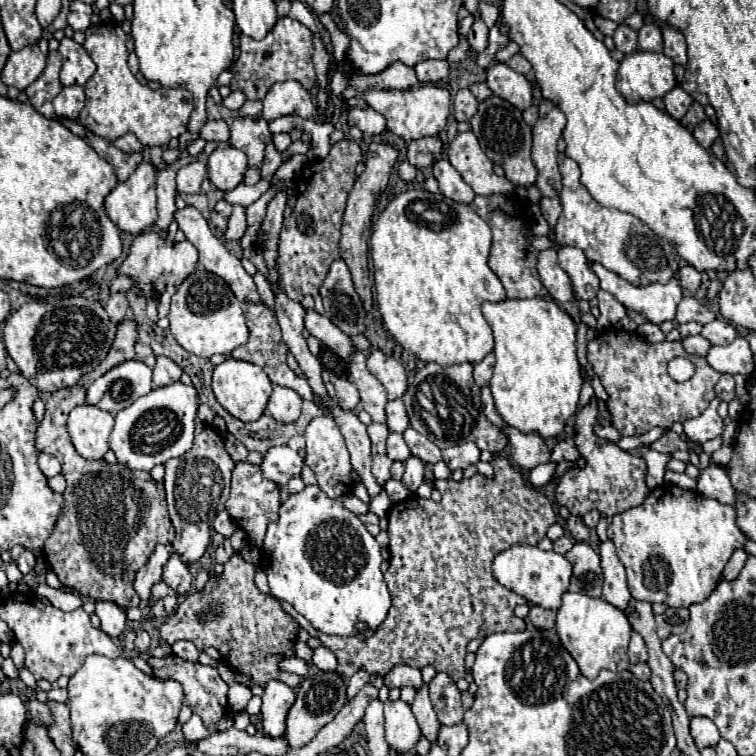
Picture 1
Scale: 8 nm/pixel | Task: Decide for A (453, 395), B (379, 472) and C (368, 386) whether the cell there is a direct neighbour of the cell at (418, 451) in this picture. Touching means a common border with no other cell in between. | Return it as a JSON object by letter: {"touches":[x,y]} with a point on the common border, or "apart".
{"A":{"touches":[426,436]},"B":"apart","C":"apart"}

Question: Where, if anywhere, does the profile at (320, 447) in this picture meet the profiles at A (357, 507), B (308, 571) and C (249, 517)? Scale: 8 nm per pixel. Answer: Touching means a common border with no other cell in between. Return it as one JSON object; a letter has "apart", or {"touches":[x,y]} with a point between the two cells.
{"A":{"touches":[344,494]},"B":{"touches":[325,493]},"C":"apart"}

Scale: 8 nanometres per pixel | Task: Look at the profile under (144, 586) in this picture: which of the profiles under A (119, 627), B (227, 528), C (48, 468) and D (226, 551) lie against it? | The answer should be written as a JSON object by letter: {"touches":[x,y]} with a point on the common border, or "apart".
{"A":"apart","B":"apart","C":"apart","D":"apart"}

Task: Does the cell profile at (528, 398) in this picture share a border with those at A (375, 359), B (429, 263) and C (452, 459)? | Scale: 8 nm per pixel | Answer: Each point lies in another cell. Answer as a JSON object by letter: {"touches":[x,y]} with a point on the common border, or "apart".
{"A":"apart","B":{"touches":[487,321]},"C":"apart"}

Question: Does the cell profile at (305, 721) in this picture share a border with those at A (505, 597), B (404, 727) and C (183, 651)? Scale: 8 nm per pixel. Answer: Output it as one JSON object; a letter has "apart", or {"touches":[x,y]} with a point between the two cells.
{"A":{"touches":[340,676]},"B":"apart","C":"apart"}

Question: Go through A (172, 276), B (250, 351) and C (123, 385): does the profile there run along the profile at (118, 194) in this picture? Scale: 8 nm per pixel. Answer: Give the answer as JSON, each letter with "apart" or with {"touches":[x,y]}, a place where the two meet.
{"A":{"touches":[143,231]},"B":"apart","C":"apart"}

